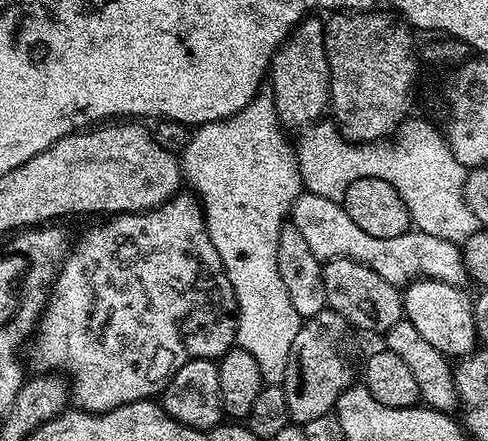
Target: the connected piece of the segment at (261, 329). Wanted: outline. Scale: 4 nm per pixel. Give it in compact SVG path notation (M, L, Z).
M268 89L257 91L256 96L238 113L222 121L199 124L193 131L196 132L193 135L191 132L183 144L184 152L179 152L180 170L187 186L189 183L193 187L189 188L204 209L208 236L210 241L214 241L214 249L218 249L218 257L222 257L226 277L230 277L230 285L234 289L235 346L246 349L246 353L258 361L258 369L262 369L265 384L283 384L286 365L290 361L290 349L294 349L294 337L298 337L302 322L300 315L294 313L294 305L290 305L290 293L286 293L286 285L282 285L282 277L278 273L278 237L286 226L293 201L304 191L295 146L290 139L288 143L284 136L285 128L276 112L271 90Z

